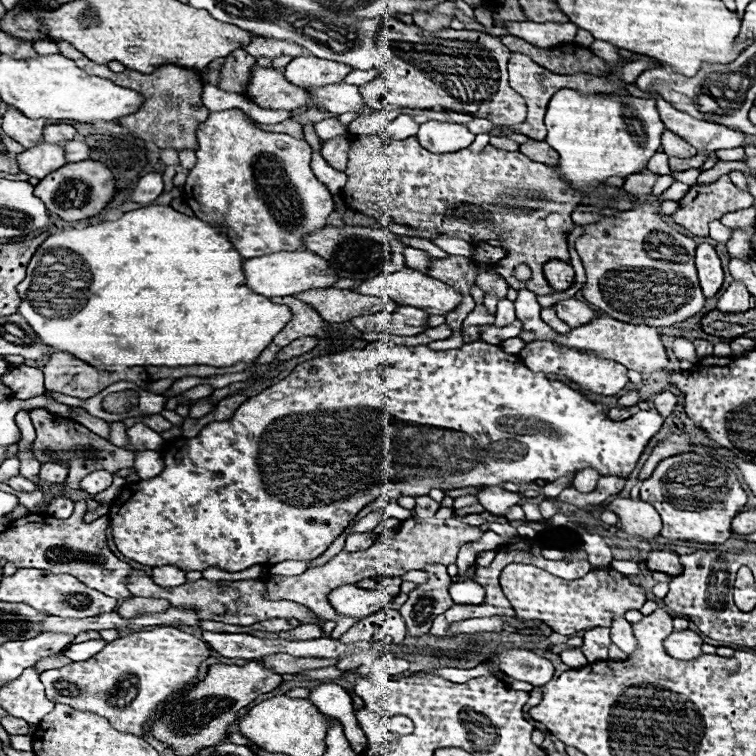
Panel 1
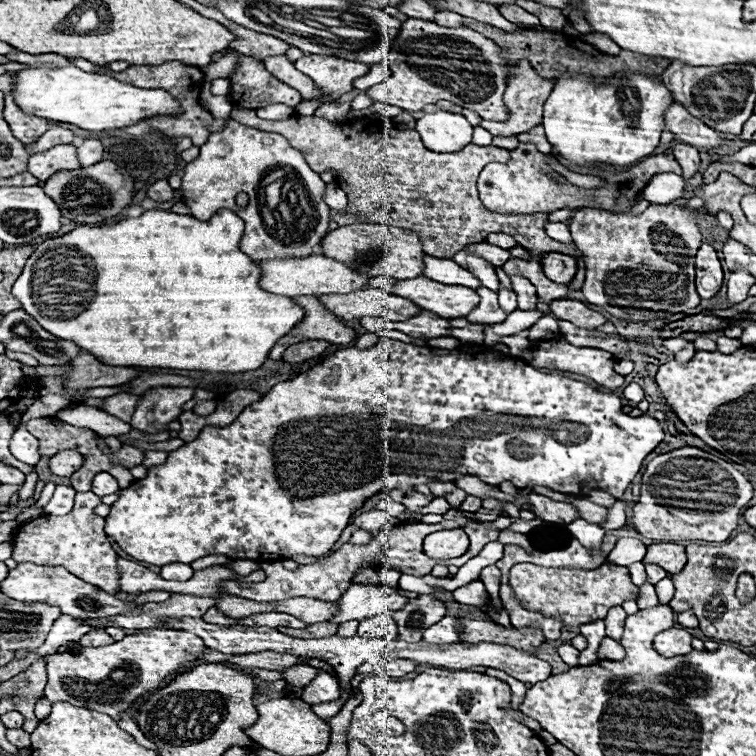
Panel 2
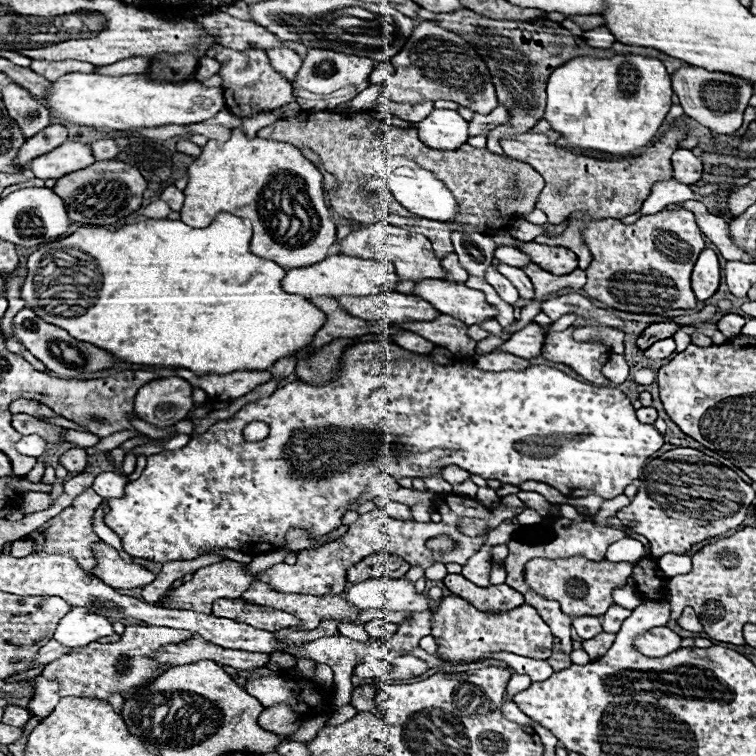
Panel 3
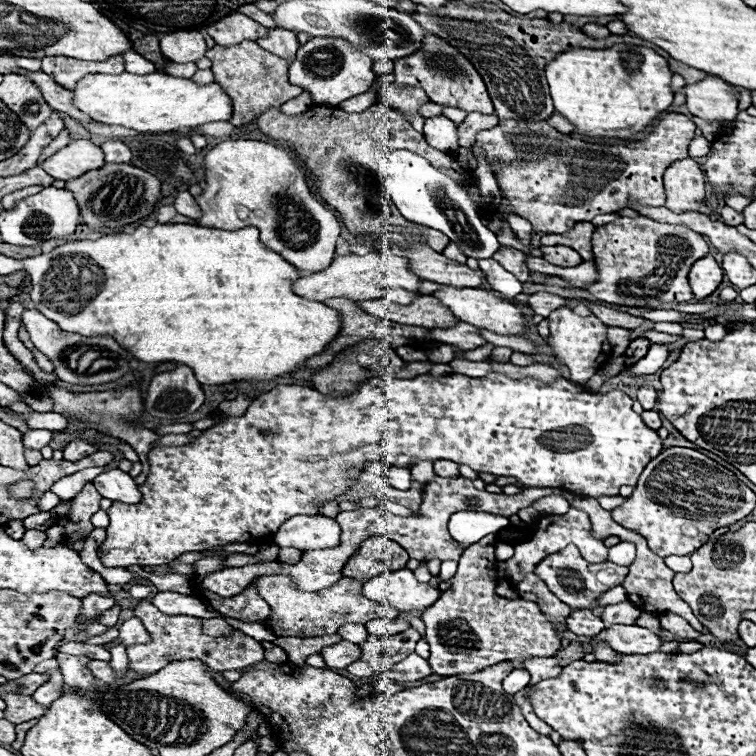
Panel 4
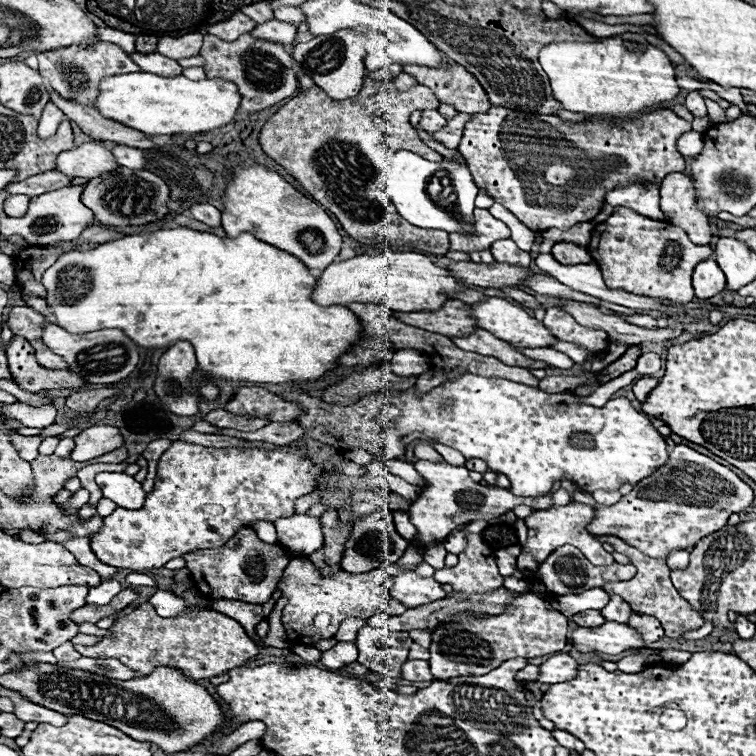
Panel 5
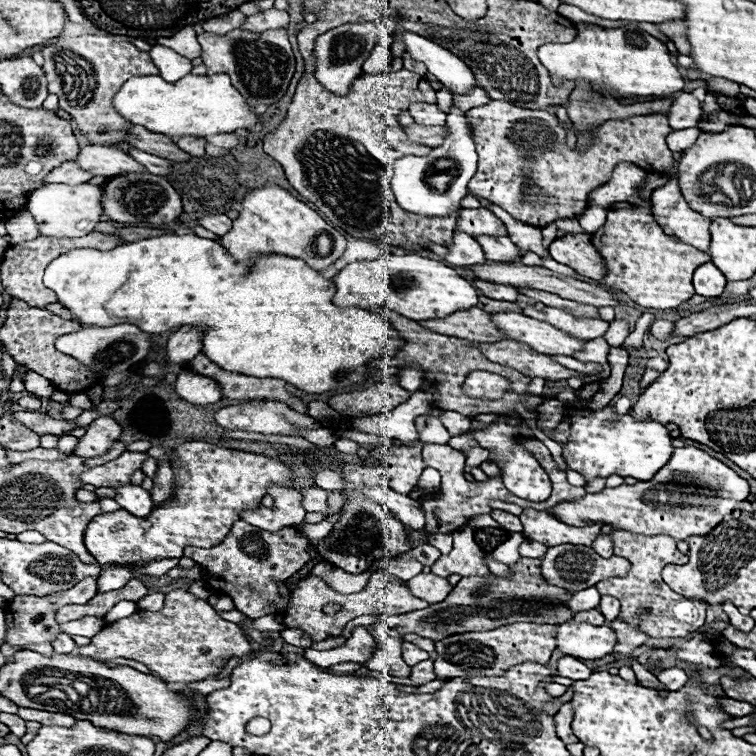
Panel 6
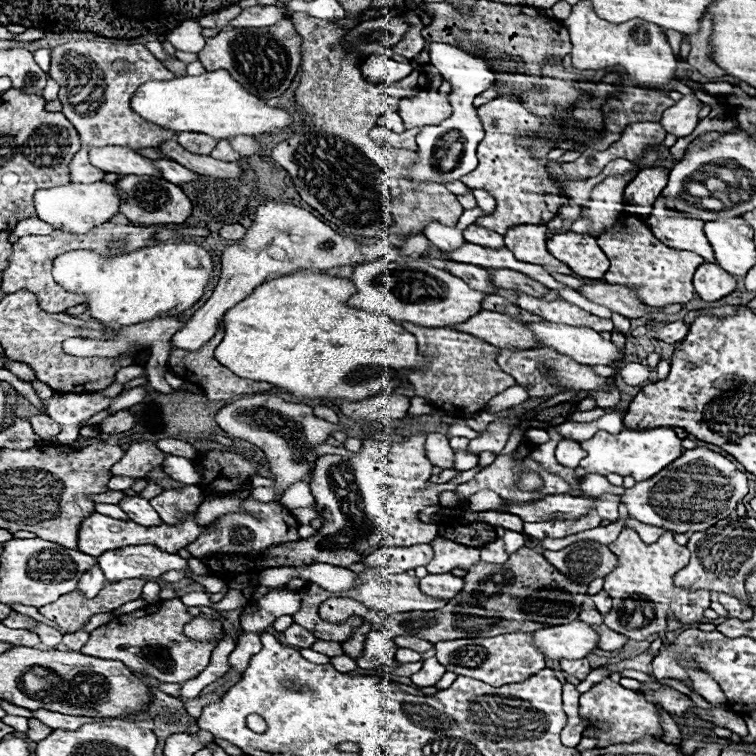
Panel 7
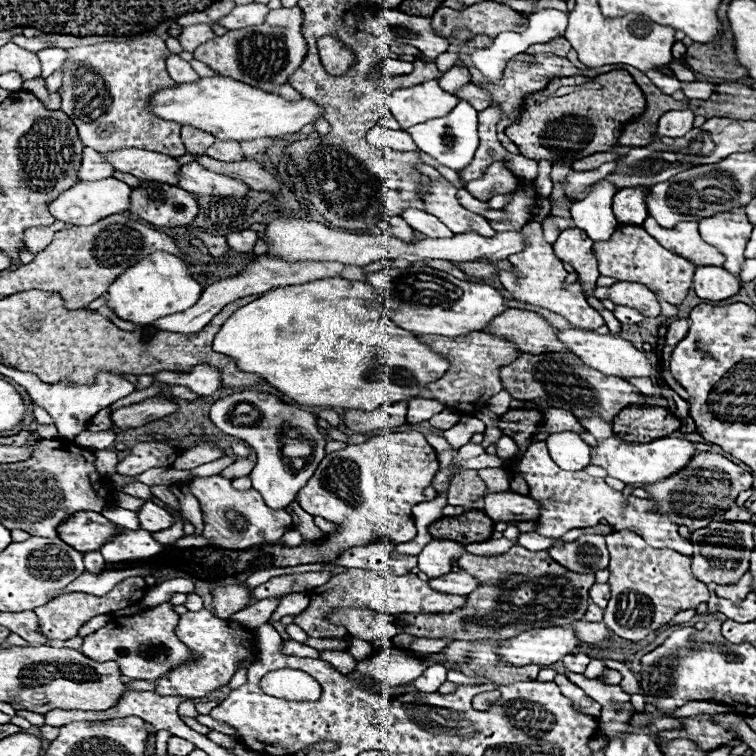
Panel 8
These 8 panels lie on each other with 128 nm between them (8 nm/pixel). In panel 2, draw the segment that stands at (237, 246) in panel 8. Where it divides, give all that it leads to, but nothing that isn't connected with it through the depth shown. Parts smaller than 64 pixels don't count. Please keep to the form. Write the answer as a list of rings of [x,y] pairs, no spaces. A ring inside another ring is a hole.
[[[156,180],[156,182],[148,188],[146,194],[148,194],[152,200],[156,200],[156,202],[166,202],[166,200],[170,200],[170,198],[174,196],[168,180]]]

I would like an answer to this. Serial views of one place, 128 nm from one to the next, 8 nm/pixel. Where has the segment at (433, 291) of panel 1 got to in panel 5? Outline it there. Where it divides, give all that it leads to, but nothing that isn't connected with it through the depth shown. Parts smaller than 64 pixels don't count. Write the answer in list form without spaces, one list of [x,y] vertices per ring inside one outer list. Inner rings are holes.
[[[488,296],[482,302],[468,304],[468,308],[474,314],[478,328],[488,330],[514,346],[542,348],[556,340],[542,322],[526,314],[520,306],[510,304],[506,298]]]

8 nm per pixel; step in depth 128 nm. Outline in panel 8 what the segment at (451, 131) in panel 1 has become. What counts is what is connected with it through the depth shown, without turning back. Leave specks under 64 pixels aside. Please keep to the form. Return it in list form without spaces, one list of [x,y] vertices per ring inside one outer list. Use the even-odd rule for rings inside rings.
[[[438,80],[418,84],[414,88],[400,88],[386,100],[390,112],[400,122],[402,130],[428,122],[432,118],[442,118],[454,110],[460,100],[438,86]]]

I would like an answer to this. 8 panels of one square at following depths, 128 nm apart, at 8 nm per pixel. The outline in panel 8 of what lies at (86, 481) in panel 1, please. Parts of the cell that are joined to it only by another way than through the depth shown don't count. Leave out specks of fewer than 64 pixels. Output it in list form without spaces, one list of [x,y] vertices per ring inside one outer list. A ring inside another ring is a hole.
[[[144,502],[136,514],[138,514],[142,530],[158,532],[158,530],[172,526],[172,516],[162,506],[158,506],[154,502]]]

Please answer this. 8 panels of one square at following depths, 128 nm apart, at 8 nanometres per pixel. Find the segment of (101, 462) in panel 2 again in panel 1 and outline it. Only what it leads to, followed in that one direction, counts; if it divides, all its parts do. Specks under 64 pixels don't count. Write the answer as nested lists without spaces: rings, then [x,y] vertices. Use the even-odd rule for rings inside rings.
[[[34,408],[30,412],[30,418],[34,420],[36,426],[36,440],[32,442],[30,450],[34,452],[34,456],[38,458],[38,462],[62,462],[68,464],[68,478],[66,478],[66,486],[78,490],[78,482],[94,472],[94,470],[108,470],[108,472],[118,472],[120,468],[130,468],[134,466],[134,454],[130,454],[124,448],[118,448],[114,444],[110,444],[108,440],[96,436],[94,432],[90,432],[88,428],[84,428],[82,424],[70,420],[70,418],[62,418],[58,414],[52,414],[48,410],[42,408]]]

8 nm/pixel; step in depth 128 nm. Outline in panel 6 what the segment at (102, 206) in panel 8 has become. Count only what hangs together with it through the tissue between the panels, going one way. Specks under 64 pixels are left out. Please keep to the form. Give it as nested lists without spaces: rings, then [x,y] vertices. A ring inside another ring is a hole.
[[[54,184],[54,186],[38,188],[28,196],[28,212],[36,220],[40,236],[50,236],[50,238],[86,236],[96,228],[96,224],[102,218],[100,186],[92,186],[92,184],[78,184],[78,186]]]

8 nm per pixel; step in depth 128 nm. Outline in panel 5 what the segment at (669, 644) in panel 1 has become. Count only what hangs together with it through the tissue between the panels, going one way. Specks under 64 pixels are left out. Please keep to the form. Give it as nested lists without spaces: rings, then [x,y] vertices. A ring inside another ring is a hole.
[[[604,622],[598,628],[576,628],[572,632],[572,646],[578,652],[620,654],[624,650],[642,650],[646,642],[628,624]]]

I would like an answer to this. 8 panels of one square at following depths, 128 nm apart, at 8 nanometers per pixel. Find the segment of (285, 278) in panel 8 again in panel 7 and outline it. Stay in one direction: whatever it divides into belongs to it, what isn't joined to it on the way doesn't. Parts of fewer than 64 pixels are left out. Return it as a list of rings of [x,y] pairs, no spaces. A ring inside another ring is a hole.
[[[180,316],[174,318],[154,318],[150,322],[140,322],[140,324],[132,324],[132,326],[122,326],[118,330],[114,330],[114,336],[110,336],[108,340],[102,338],[66,338],[62,342],[62,350],[70,356],[78,356],[78,358],[116,358],[116,356],[124,356],[128,352],[138,352],[138,346],[142,348],[150,348],[150,360],[148,360],[148,372],[150,372],[150,386],[154,386],[158,392],[174,392],[174,388],[170,388],[164,380],[164,366],[168,362],[170,356],[170,338],[186,324],[186,320],[182,320]]]

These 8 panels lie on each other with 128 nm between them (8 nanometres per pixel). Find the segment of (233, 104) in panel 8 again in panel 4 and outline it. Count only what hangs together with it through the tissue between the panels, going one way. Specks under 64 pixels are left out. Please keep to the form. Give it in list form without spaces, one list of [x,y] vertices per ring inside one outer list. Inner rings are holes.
[[[130,72],[114,74],[88,74],[76,82],[74,106],[88,114],[92,120],[132,128],[136,132],[170,132],[178,128],[196,128],[208,122],[232,118],[232,100],[212,82],[198,86],[188,78],[176,78],[164,72],[136,76]]]

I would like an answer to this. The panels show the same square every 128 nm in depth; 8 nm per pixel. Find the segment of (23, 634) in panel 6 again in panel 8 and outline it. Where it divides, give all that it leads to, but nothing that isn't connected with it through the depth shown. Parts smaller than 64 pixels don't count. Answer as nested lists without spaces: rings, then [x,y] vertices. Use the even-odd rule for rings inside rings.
[[[86,552],[84,554],[84,566],[86,566],[86,572],[90,572],[90,574],[102,574],[106,562],[104,562],[100,552]]]

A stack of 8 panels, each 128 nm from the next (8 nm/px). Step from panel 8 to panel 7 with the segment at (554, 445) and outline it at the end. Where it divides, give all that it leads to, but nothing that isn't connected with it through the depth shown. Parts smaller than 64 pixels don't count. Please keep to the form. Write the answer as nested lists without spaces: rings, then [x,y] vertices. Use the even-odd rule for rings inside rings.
[[[530,428],[525,432],[525,436],[535,444],[541,444],[550,440],[549,434],[544,429]],[[564,438],[558,446],[556,446],[556,458],[562,466],[566,468],[578,468],[578,462],[586,456],[586,452],[578,446],[578,442]]]

